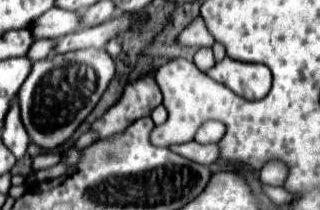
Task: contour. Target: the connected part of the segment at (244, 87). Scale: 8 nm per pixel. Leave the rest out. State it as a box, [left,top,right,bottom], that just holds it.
[207,57,271,100]

